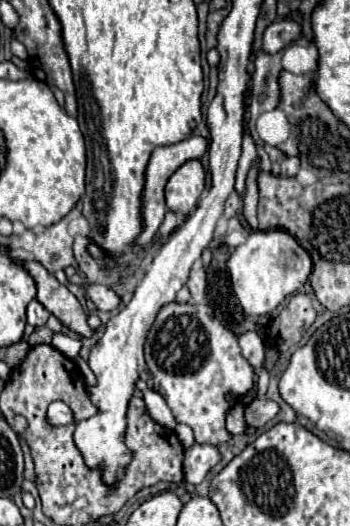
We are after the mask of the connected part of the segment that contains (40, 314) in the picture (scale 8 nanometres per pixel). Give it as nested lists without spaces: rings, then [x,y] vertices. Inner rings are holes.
[[[37,300],[29,302],[29,306],[27,306],[27,324],[35,326],[35,328],[41,328],[41,326],[45,326],[47,318],[49,318],[49,312]]]

